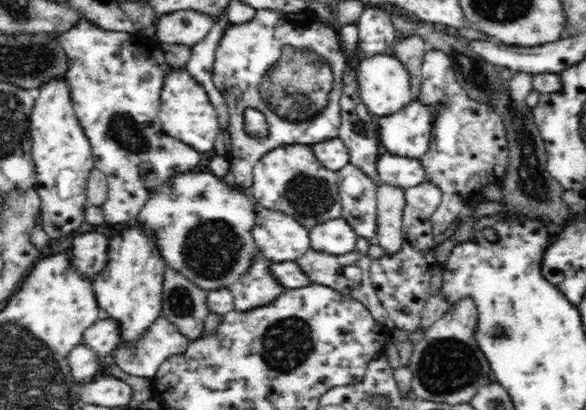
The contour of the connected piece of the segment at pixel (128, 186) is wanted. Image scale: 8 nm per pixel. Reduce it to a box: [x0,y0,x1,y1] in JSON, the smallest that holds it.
[58,18,201,223]

